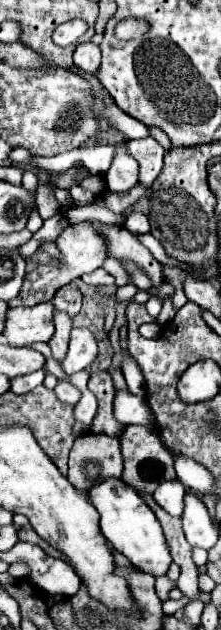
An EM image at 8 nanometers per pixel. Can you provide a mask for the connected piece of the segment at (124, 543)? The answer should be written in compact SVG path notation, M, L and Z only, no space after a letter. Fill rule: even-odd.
M105 480L101 484L95 484L89 490L89 500L101 514L101 532L103 536L113 544L117 552L129 558L129 562L153 576L163 576L167 574L171 566L171 554L169 546L163 534L163 528L153 514L153 510L139 498L139 494L125 484L123 480Z

